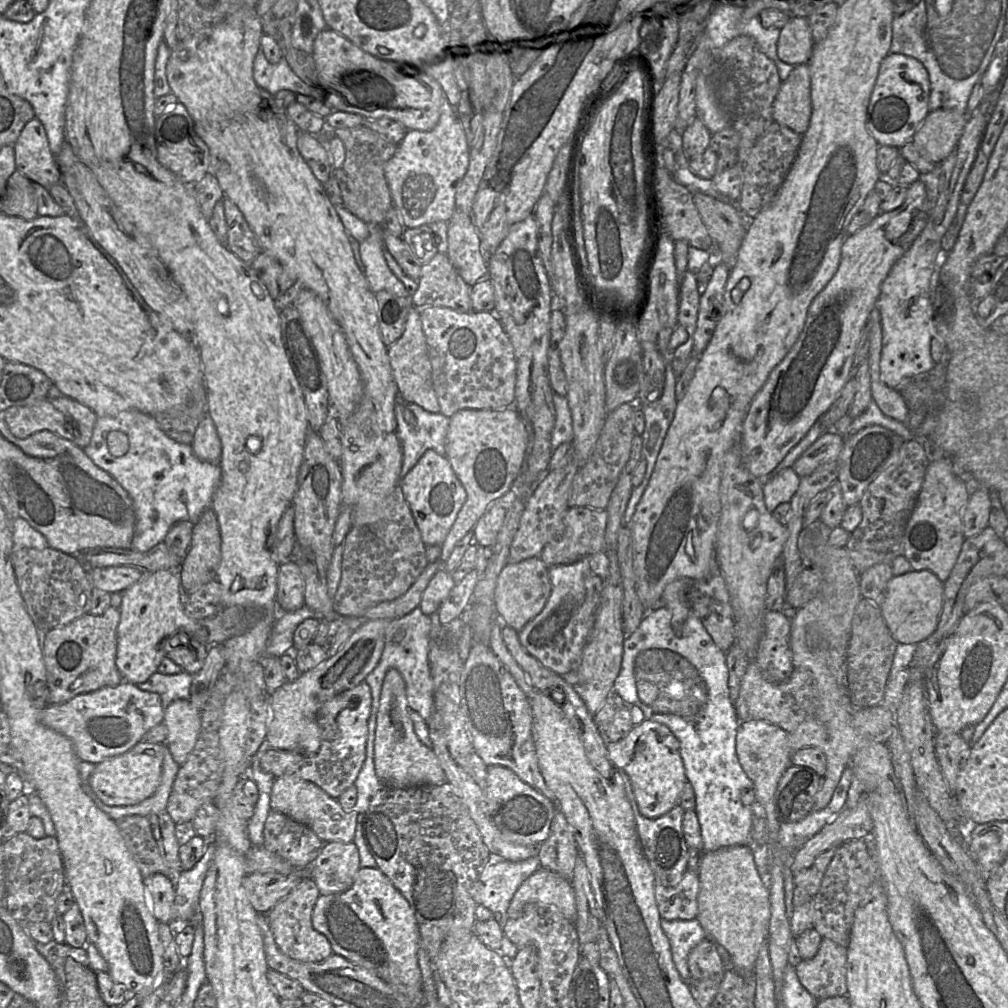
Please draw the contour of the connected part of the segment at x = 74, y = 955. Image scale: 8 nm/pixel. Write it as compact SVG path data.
M55 940L47 944L35 943L34 946L54 970L61 993L65 988L64 965L66 958L70 957L76 962L89 967L87 952L83 948L74 948L66 943L57 943Z

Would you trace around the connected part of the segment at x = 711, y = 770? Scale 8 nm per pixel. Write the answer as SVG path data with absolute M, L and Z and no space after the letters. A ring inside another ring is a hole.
M662 606L648 611L636 631L625 638L621 668L613 689L627 706L638 706L646 719L667 726L678 739L686 779L695 793L694 810L699 820L705 852L752 844L755 809L744 806L740 795L743 789L753 789L753 782L742 769L736 754L740 720L730 698L728 676L726 652L715 645L699 617L691 611L682 630L675 633L671 627L671 613Z

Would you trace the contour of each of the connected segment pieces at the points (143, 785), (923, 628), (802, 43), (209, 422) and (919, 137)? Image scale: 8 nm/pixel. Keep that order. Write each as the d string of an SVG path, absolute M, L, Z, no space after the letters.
M139 741L125 753L109 757L97 764L90 776L95 794L109 806L130 806L140 803L157 790L162 777L163 743Z
M911 570L905 574L893 576L889 580L884 601L879 608L897 643L918 644L936 629L942 604L943 582L931 571Z
M790 18L780 30L777 43L778 58L793 67L807 64L815 43L806 18Z
M205 414L190 444L194 455L204 461L219 464L222 445L212 418Z
M951 109L929 111L911 141L924 158L940 163L956 151L967 121L968 114Z

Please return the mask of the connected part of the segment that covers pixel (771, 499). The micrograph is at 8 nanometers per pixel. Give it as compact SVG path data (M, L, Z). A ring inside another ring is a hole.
M790 467L782 469L763 485L767 510L772 514L781 503L789 503L800 484L800 477Z

